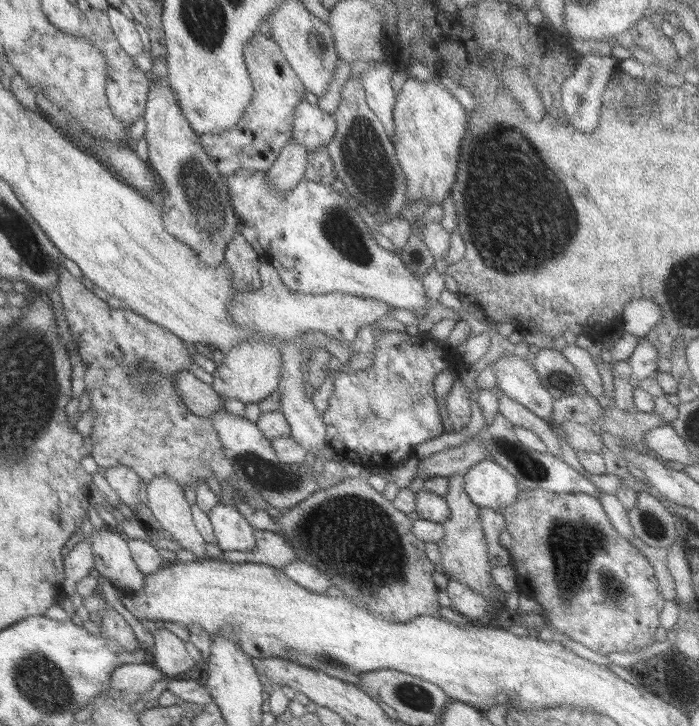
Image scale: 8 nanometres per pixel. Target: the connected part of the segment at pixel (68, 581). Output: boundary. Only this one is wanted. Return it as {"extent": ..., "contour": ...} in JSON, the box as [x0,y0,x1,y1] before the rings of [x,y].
{"extent":[62,541,93,596],"contour":[[[78,541],[67,556],[62,557],[64,580],[62,581],[62,591],[65,596],[74,593],[75,584],[82,578],[93,573],[93,553],[89,542]]]}

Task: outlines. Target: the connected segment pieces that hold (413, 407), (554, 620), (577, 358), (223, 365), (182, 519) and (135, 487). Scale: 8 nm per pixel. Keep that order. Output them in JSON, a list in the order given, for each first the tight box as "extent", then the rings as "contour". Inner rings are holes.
[{"extent":[321,331,464,466],"contour":[[[381,331],[374,339],[373,357],[367,369],[328,372],[333,390],[326,410],[321,413],[327,447],[338,458],[345,458],[360,466],[369,460],[373,464],[391,464],[391,460],[403,460],[415,444],[443,433],[432,382],[441,371],[449,370],[458,374],[464,368],[460,356],[452,349],[428,335],[418,333],[410,336],[406,331]]]},{"extent":[499,488,663,655],"contour":[[[519,488],[519,494],[499,512],[509,533],[510,565],[515,570],[517,592],[534,600],[546,612],[547,622],[559,634],[599,655],[638,651],[654,643],[663,598],[652,566],[630,542],[617,536],[601,503],[589,494],[553,494],[543,489]]]},{"extent":[560,344,604,398],"contour":[[[573,344],[565,345],[560,353],[572,364],[574,372],[578,375],[580,384],[587,390],[590,397],[599,398],[604,392],[601,388],[600,375],[591,355],[583,348]]]},{"extent":[211,340,280,404],"contour":[[[243,340],[239,344],[233,344],[231,348],[225,351],[219,350],[222,354],[221,362],[216,365],[215,371],[212,373],[211,388],[220,396],[225,398],[235,398],[244,404],[257,404],[273,391],[277,390],[277,381],[280,374],[279,354],[273,346],[263,344],[263,342],[253,342],[253,340]]]},{"extent":[145,476,206,558],"contour":[[[155,476],[146,483],[145,497],[147,499],[146,506],[152,514],[155,524],[161,530],[170,535],[173,541],[181,546],[181,549],[191,552],[196,558],[206,557],[203,548],[205,541],[195,528],[190,513],[190,505],[185,500],[183,489],[177,482],[173,482],[167,476]]]},{"extent":[103,466,140,511],"contour":[[[125,466],[111,467],[105,469],[103,476],[109,488],[115,492],[119,503],[125,504],[133,511],[140,502],[139,476]]]}]

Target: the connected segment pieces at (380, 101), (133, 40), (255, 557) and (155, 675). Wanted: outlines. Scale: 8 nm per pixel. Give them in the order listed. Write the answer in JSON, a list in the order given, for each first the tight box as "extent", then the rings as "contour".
[{"extent":[357,62,396,140],"contour":[[[386,62],[375,63],[367,71],[357,75],[364,93],[364,102],[369,111],[385,129],[389,140],[392,136],[392,117],[396,93],[391,88],[390,76],[393,70]]]},{"extent":[104,6,142,58],"contour":[[[109,6],[104,13],[107,15],[115,40],[123,52],[131,58],[141,53],[142,45],[137,31],[135,31],[135,21],[129,19],[127,14],[122,13],[119,8]]]},{"extent":[233,529,297,570],"contour":[[[254,529],[255,546],[247,552],[233,552],[235,564],[252,563],[270,566],[280,570],[289,562],[296,561],[297,556],[291,546],[277,533]]]},{"extent":[109,663,164,697],"contour":[[[151,663],[121,664],[109,673],[110,690],[129,691],[140,697],[151,685],[162,680],[164,674]]]}]

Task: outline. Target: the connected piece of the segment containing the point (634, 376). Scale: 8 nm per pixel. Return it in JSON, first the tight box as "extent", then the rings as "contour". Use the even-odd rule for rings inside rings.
{"extent":[624,337,657,387],"contour":[[[645,337],[637,340],[637,344],[624,361],[629,364],[628,382],[633,387],[645,378],[652,377],[657,371],[657,355],[655,348]]]}

